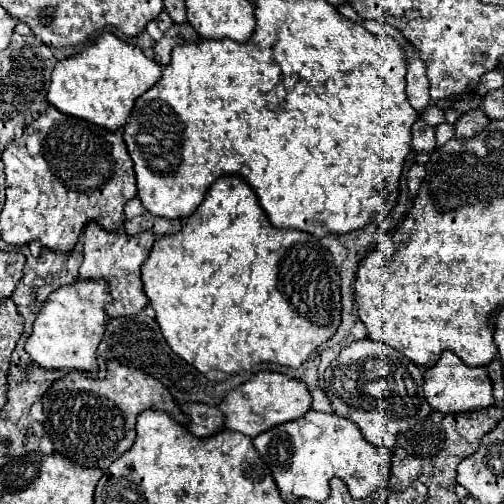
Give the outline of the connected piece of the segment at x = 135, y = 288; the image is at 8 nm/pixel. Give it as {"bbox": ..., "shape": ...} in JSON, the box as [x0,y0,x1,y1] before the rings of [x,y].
{"bbox":[79,222,155,318],"shape":[[[89,222],[85,228],[85,244],[83,244],[83,264],[79,268],[81,280],[105,280],[109,284],[109,292],[113,302],[107,304],[105,312],[109,318],[119,316],[135,316],[147,304],[147,296],[141,284],[141,264],[147,260],[155,242],[155,234],[143,232],[139,236],[127,236],[125,232],[107,232],[99,228],[99,224]]]}

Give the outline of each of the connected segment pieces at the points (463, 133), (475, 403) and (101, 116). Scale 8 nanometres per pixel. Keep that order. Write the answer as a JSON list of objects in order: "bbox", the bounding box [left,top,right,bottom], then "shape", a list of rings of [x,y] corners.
[{"bbox":[455,110,491,140],"shape":[[[469,110],[465,112],[457,124],[455,124],[455,138],[459,140],[465,140],[465,138],[473,138],[477,136],[479,132],[483,132],[487,128],[491,120],[485,116],[483,110]]]},{"bbox":[423,352,495,414],"shape":[[[443,352],[439,362],[433,368],[429,368],[423,378],[425,378],[425,398],[431,404],[431,408],[441,414],[461,414],[495,406],[493,386],[487,368],[485,366],[471,368],[463,364],[453,352]]]},{"bbox":[47,34,163,132],"shape":[[[101,34],[85,54],[65,58],[55,66],[47,100],[67,116],[117,132],[127,124],[135,100],[159,80],[161,70],[163,68],[149,60],[141,48],[123,42],[113,34]]]}]

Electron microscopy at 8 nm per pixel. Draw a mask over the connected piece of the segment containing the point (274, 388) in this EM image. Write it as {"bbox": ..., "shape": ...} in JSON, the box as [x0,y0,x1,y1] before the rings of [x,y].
{"bbox":[219,372,311,438],"shape":[[[257,372],[247,384],[227,392],[223,404],[219,406],[225,414],[225,426],[229,430],[241,432],[249,438],[255,438],[261,432],[267,432],[279,424],[293,422],[303,418],[311,410],[309,388],[301,380],[293,380],[279,372]]]}

